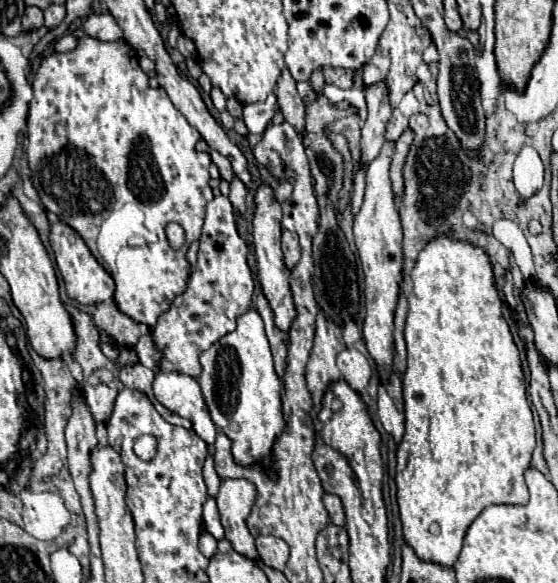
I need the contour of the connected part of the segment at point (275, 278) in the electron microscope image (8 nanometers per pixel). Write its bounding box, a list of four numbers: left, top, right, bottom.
[253,186,297,334]

